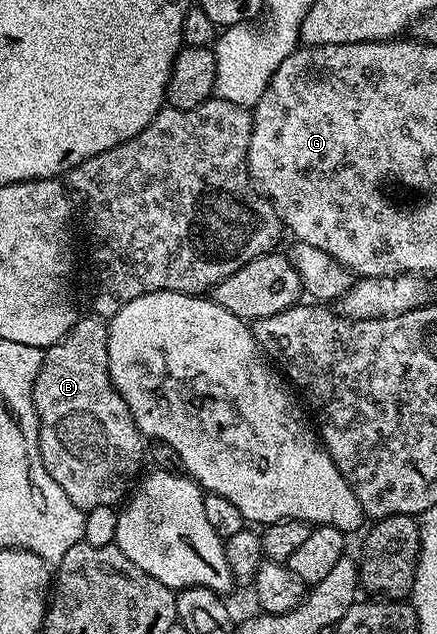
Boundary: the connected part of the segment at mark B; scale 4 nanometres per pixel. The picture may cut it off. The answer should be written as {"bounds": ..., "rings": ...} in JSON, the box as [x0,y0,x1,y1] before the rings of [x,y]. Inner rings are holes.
{"bounds":[33,315,147,511],"rings":[[[96,315],[88,316],[77,320],[73,332],[67,334],[58,345],[44,350],[45,362],[33,388],[37,439],[43,467],[47,467],[47,475],[51,475],[51,479],[55,479],[55,483],[67,491],[71,503],[83,511],[104,505],[116,506],[126,496],[125,488],[129,480],[140,471],[141,460],[144,462],[147,457],[146,442],[109,379],[108,324]]]}

